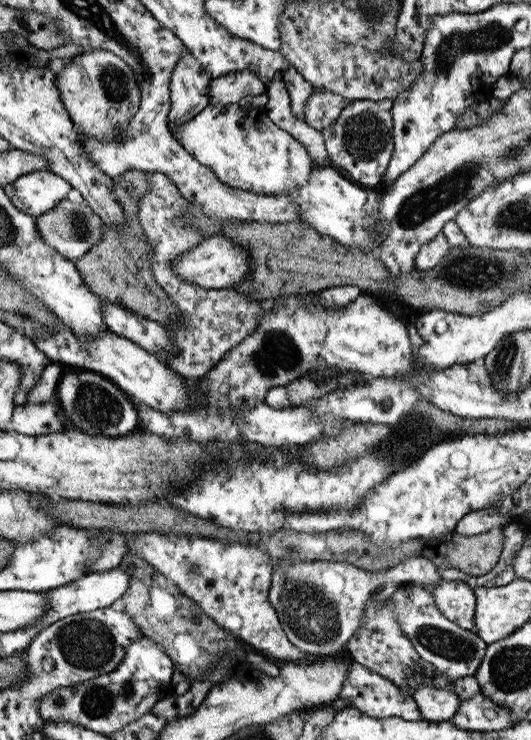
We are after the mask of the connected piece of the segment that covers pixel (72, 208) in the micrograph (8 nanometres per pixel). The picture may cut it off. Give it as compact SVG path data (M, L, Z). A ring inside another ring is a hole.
M62 200L56 208L48 210L46 214L35 218L38 233L42 235L43 241L52 248L56 248L58 254L68 260L78 260L84 254L90 253L91 248L100 242L101 219L84 202L69 202Z

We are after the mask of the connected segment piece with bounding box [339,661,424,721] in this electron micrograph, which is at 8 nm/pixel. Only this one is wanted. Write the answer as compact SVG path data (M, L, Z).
M355 661L351 663L348 677L344 681L344 687L342 687L339 697L342 700L348 700L353 708L372 718L402 718L406 721L424 721L418 711L414 696L408 695L408 692L400 691L400 688L392 681L384 679L376 672L370 671Z

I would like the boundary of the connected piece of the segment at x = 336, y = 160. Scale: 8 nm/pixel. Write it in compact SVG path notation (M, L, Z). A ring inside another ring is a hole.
M395 97L383 98L377 101L353 99L340 111L339 117L334 124L321 130L329 162L336 166L336 169L344 177L358 185L363 185L364 188L377 189L390 162L393 153L393 116L391 110Z

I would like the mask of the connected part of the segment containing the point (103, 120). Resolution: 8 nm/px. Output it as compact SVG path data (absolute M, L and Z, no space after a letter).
M87 48L87 51L69 59L69 63L62 67L57 76L57 85L60 89L61 99L66 107L69 117L74 124L80 126L81 134L88 138L97 138L108 142L117 138L119 134L136 114L141 103L141 90L139 89L132 67L128 66L121 58L103 48Z

